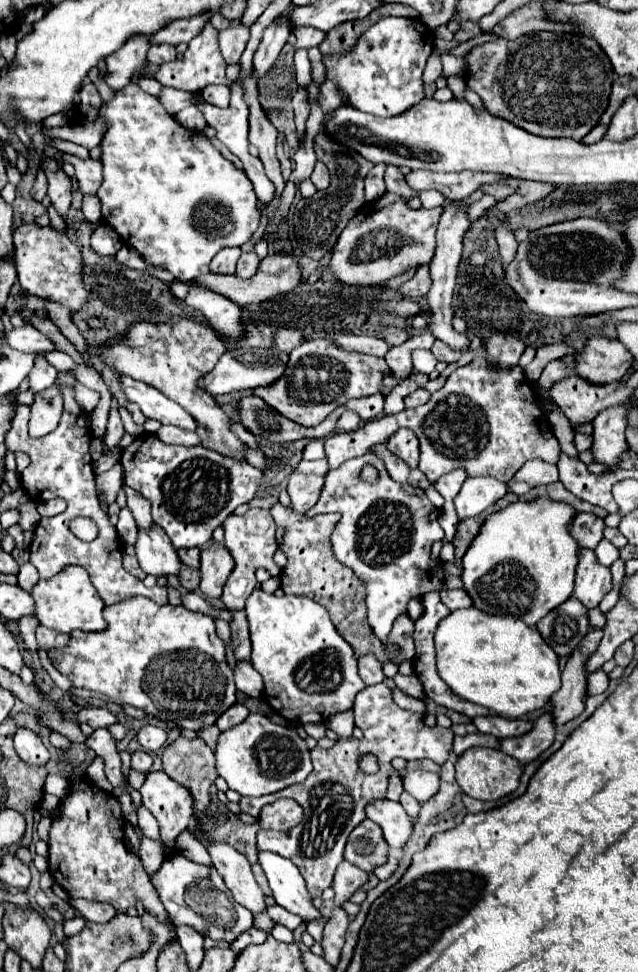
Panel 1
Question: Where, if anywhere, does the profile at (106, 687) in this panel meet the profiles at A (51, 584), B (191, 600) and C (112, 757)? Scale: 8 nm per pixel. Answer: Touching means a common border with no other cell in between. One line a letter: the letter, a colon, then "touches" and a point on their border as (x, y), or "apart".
A: touches (94, 631)
B: touches (198, 610)
C: apart

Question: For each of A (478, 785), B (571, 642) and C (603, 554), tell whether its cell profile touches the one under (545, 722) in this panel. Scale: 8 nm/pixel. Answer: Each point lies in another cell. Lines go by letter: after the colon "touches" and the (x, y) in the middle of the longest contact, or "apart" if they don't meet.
A: touches (511, 756)
B: apart
C: apart

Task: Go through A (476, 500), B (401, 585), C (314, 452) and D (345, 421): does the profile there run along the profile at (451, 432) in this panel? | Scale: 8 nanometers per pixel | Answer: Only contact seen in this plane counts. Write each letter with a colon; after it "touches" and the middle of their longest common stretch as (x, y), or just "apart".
A: touches (488, 476)
B: touches (348, 459)
C: touches (324, 447)
D: touches (348, 431)

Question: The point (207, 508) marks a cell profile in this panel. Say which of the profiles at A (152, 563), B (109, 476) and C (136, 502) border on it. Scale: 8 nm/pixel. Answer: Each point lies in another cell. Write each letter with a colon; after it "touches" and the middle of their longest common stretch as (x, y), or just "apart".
A: touches (166, 534)
B: touches (122, 472)
C: touches (144, 498)

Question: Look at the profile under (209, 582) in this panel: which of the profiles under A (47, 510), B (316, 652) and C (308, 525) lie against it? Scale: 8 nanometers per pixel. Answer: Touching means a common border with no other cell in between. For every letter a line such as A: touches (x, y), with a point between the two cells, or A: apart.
A: apart
B: apart
C: apart

